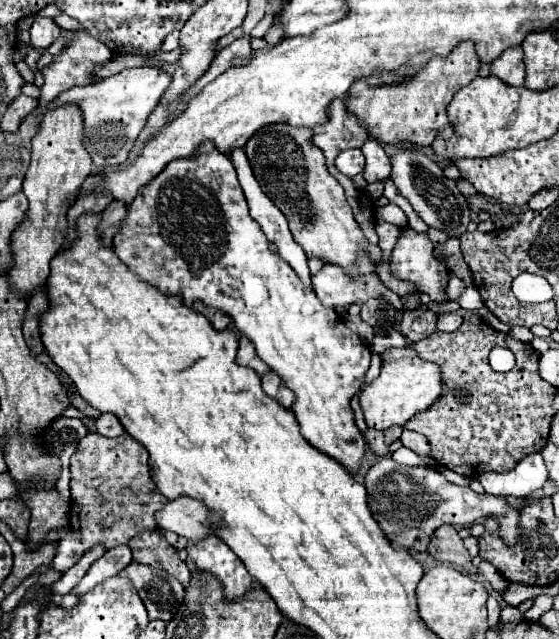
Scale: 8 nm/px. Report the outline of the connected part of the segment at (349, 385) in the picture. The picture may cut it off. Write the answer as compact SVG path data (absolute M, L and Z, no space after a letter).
M203 143L191 159L171 161L147 187L139 189L139 195L129 205L123 229L113 237L113 247L133 273L167 295L183 295L187 307L203 301L211 309L229 313L235 329L255 343L257 355L273 371L279 371L283 383L295 393L291 411L301 425L301 435L315 449L343 463L351 475L357 475L365 455L365 439L355 425L351 397L359 393L365 381L371 363L369 347L341 321L335 309L323 307L317 295L303 287L289 263L269 249L259 223L249 215L237 173L227 155L221 155L213 143Z

